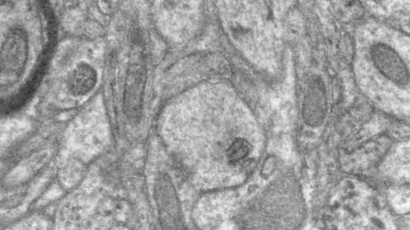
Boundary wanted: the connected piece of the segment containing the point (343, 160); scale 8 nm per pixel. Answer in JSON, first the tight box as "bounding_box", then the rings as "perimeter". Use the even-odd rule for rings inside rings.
{"bounding_box":[338,135,393,189],"perimeter":[[[380,135],[351,153],[347,153],[342,144],[338,152],[338,164],[341,172],[343,175],[360,177],[382,189],[384,182],[378,176],[377,166],[393,142],[387,135]]]}

